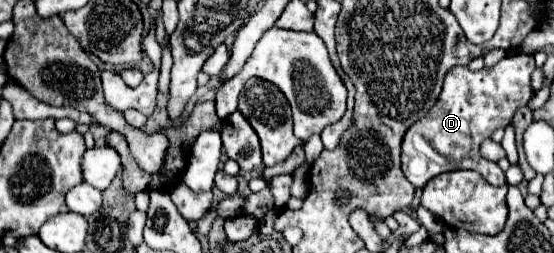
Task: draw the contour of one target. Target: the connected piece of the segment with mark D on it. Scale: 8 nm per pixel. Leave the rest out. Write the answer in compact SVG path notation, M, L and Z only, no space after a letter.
M509 55L495 66L471 71L466 67L454 67L443 81L441 95L437 103L427 111L427 115L409 127L403 139L403 175L415 187L425 187L425 183L445 171L473 169L479 171L491 185L503 185L505 173L497 163L483 159L479 147L497 127L507 127L515 109L527 105L533 91L529 87L531 73L535 69L533 55Z

